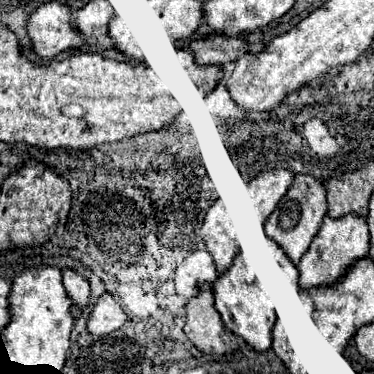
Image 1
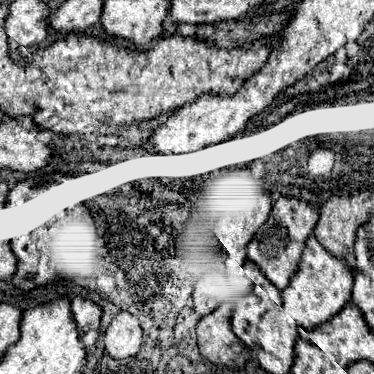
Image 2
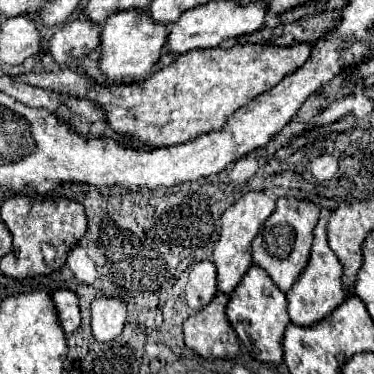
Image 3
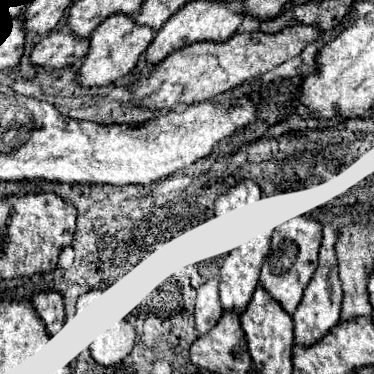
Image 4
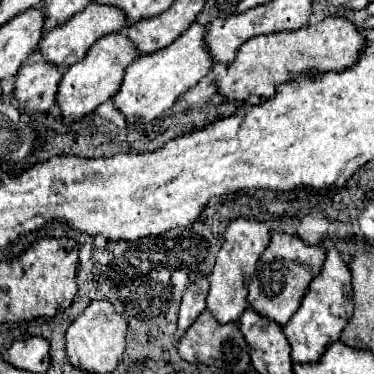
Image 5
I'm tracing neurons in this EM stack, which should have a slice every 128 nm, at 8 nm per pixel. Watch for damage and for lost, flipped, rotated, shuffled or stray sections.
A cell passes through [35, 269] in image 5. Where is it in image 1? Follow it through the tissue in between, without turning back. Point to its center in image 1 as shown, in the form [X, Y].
[33, 204]

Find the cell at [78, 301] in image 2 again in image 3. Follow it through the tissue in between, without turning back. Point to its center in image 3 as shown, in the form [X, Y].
[68, 304]

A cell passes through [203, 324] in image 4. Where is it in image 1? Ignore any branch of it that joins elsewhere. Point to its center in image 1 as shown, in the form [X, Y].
[199, 269]

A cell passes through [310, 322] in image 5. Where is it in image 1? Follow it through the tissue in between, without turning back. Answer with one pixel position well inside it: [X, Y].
[342, 241]

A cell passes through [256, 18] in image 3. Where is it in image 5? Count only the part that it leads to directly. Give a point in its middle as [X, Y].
[152, 84]

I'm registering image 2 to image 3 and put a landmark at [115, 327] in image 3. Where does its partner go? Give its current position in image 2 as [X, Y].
[126, 349]

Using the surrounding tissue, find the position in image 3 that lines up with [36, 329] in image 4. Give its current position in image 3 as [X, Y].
[43, 339]

